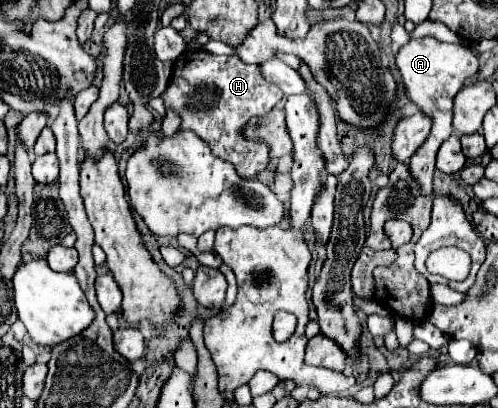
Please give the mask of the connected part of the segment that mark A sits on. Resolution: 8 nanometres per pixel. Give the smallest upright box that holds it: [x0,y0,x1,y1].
[396,37,478,193]

